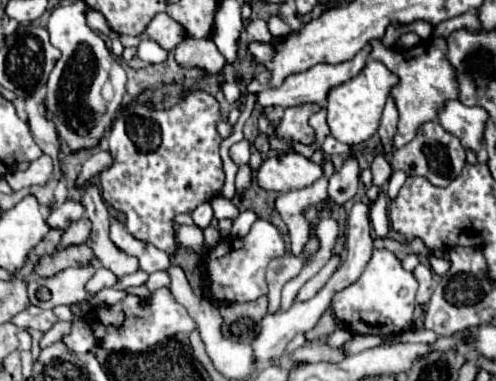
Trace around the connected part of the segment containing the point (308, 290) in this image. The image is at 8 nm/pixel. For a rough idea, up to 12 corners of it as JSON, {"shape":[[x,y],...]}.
{"shape":[[332,254],[326,266],[310,278],[298,302],[310,300],[334,274],[340,264],[340,256]]}

